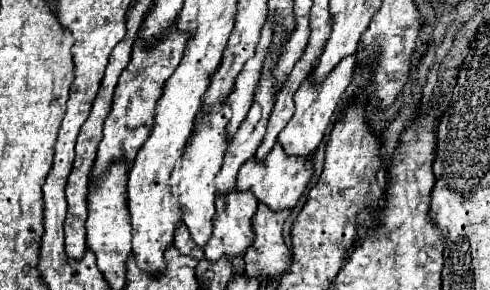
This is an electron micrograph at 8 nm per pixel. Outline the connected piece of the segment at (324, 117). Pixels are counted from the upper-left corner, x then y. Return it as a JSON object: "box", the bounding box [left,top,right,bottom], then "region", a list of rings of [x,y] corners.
{"box":[278,54,356,156],"region":[[[356,54],[342,58],[338,62],[338,66],[320,84],[316,84],[312,76],[308,76],[306,82],[302,82],[300,90],[294,94],[294,104],[296,104],[294,116],[290,118],[290,122],[284,126],[284,130],[278,136],[278,142],[282,144],[286,154],[290,154],[290,156],[312,156],[312,152],[318,148],[318,144],[324,138],[326,126],[328,126],[328,122],[332,118],[332,112],[334,112],[342,92],[350,84],[354,66],[356,66]]]}

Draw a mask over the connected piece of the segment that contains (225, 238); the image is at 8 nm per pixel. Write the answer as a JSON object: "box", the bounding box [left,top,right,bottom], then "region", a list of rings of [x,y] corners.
{"box":[204,190,258,262],"region":[[[230,190],[226,194],[216,196],[216,214],[214,214],[214,230],[212,236],[208,240],[208,244],[204,246],[204,254],[210,262],[216,262],[220,256],[244,256],[246,248],[250,246],[252,240],[252,216],[256,212],[258,200],[254,198],[254,194],[250,194],[250,190]]]}

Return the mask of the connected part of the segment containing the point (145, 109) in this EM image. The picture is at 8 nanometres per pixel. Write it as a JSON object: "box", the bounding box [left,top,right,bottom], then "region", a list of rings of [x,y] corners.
{"box":[92,26,190,176],"region":[[[172,26],[170,34],[164,40],[156,42],[152,48],[146,48],[142,40],[134,42],[132,60],[118,80],[112,110],[104,122],[104,138],[98,146],[98,156],[94,162],[92,176],[100,176],[112,162],[118,160],[126,160],[128,164],[132,164],[132,160],[136,158],[138,150],[142,148],[142,144],[150,134],[150,126],[154,124],[156,102],[162,96],[162,86],[180,64],[188,38],[190,38],[188,34],[182,34],[176,30],[176,26]]]}

